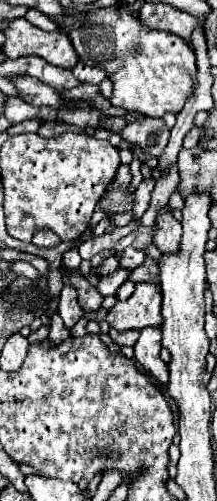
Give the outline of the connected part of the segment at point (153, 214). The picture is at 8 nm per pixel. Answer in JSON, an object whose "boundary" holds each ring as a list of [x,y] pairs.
{"boundary":[[[174,165],[168,175],[162,175],[160,181],[156,181],[156,187],[151,194],[150,207],[139,221],[139,226],[149,223],[152,226],[158,216],[159,210],[168,204],[170,195],[176,191],[178,185],[178,167]]]}

